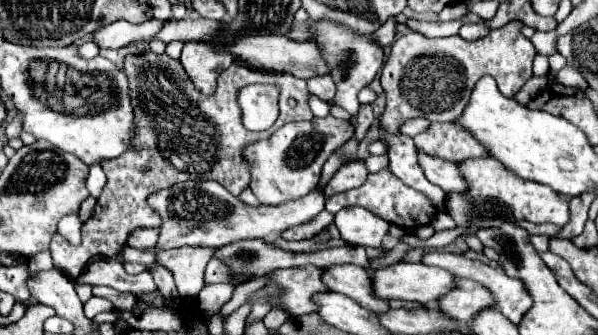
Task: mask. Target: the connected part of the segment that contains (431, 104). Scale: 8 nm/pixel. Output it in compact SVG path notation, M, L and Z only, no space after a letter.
M511 20L479 40L463 40L461 36L425 38L419 32L409 32L391 46L383 72L423 72L423 118L431 122L453 122L463 112L481 76L491 74L507 98L513 98L533 76L531 64L537 52L531 40L521 34L523 26L521 20Z

